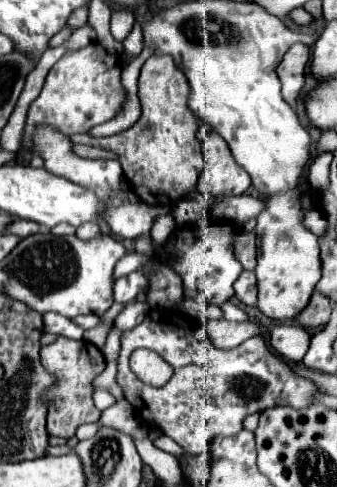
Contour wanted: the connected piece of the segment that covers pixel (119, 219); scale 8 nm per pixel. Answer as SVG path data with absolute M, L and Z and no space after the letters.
M126 202L117 209L109 209L109 213L105 213L105 223L113 229L115 235L135 239L137 235L151 229L155 217L165 215L170 210L171 207Z

